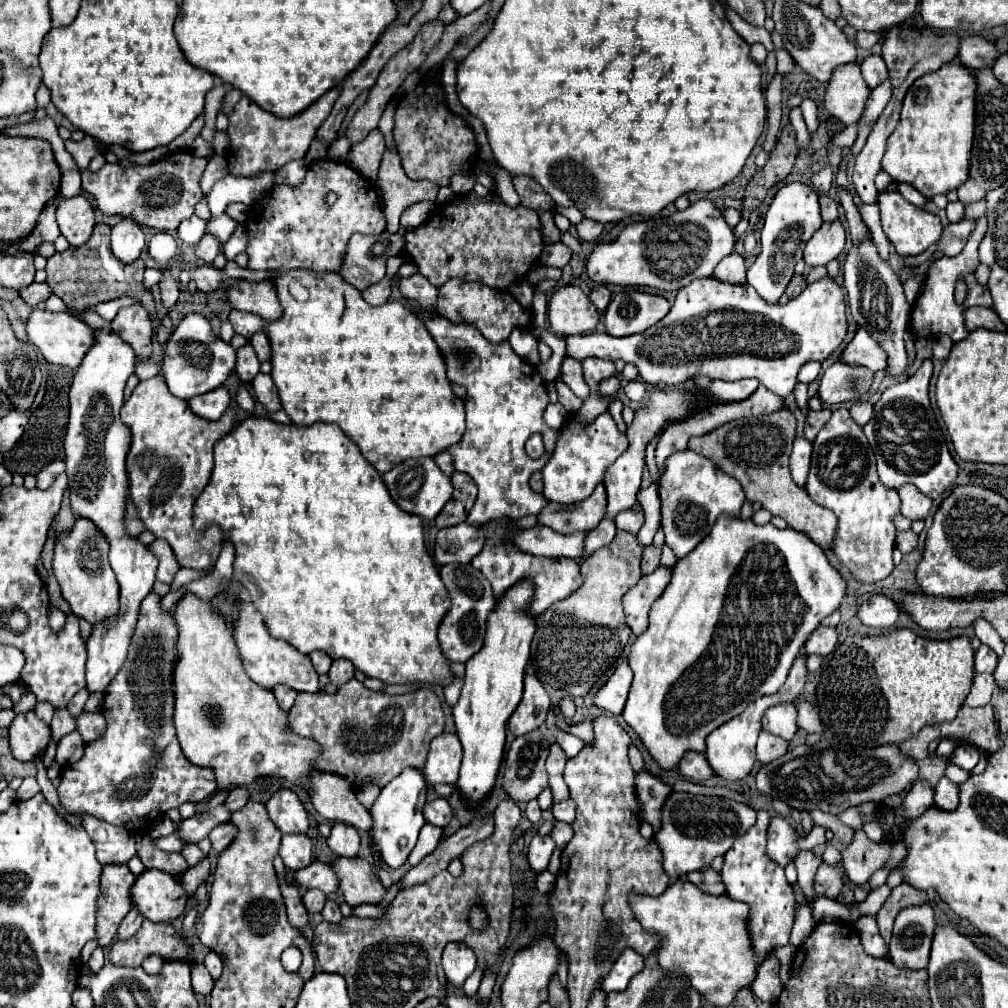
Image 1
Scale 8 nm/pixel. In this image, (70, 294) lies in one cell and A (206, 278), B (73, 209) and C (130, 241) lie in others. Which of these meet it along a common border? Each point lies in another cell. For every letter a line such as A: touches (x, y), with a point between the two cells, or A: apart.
A: apart
B: touches (86, 240)
C: touches (115, 255)

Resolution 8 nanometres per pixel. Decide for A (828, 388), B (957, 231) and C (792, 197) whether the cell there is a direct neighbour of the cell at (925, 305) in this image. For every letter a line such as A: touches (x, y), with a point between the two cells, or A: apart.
A: apart
B: touches (965, 243)
C: apart

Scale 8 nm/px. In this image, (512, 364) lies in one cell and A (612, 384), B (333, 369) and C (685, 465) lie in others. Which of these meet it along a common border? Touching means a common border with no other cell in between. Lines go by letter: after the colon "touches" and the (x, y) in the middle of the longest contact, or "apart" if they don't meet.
A: apart
B: touches (435, 343)
C: apart

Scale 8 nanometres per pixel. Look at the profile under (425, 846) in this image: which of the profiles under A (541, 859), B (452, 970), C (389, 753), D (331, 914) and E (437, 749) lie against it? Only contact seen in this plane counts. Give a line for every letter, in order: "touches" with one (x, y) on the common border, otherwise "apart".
A: apart
B: apart
C: apart
D: apart
E: apart

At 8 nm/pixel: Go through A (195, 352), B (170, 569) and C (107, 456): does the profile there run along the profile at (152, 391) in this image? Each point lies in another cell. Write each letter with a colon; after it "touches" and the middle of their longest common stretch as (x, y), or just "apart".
A: touches (171, 392)
B: touches (171, 550)
C: touches (128, 449)

